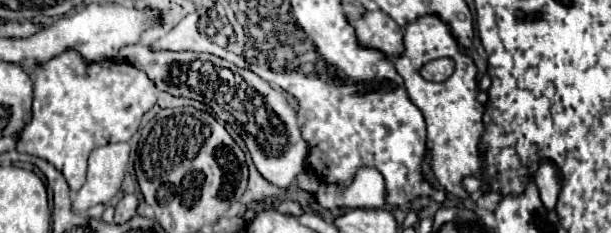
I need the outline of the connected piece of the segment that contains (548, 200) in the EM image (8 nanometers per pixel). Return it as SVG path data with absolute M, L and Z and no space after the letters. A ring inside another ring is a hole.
M541 163L541 167L535 171L535 183L541 193L541 201L545 209L553 209L557 203L557 195L561 191L561 175L557 175L557 167L553 163Z

